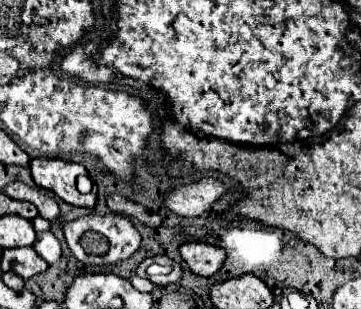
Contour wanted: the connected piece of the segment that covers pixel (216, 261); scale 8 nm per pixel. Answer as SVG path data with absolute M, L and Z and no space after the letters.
M197 241L185 243L179 247L179 253L181 259L189 265L189 269L201 277L215 275L225 261L223 249L209 243L197 243Z

